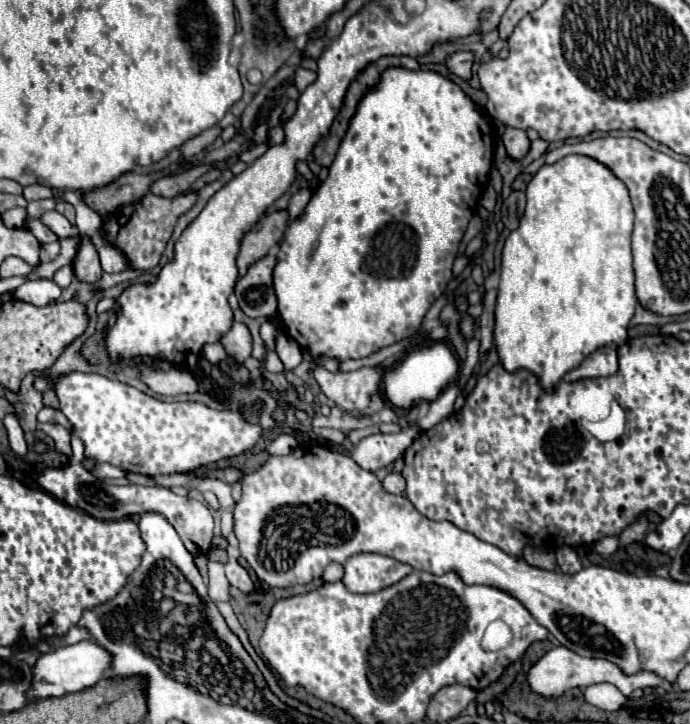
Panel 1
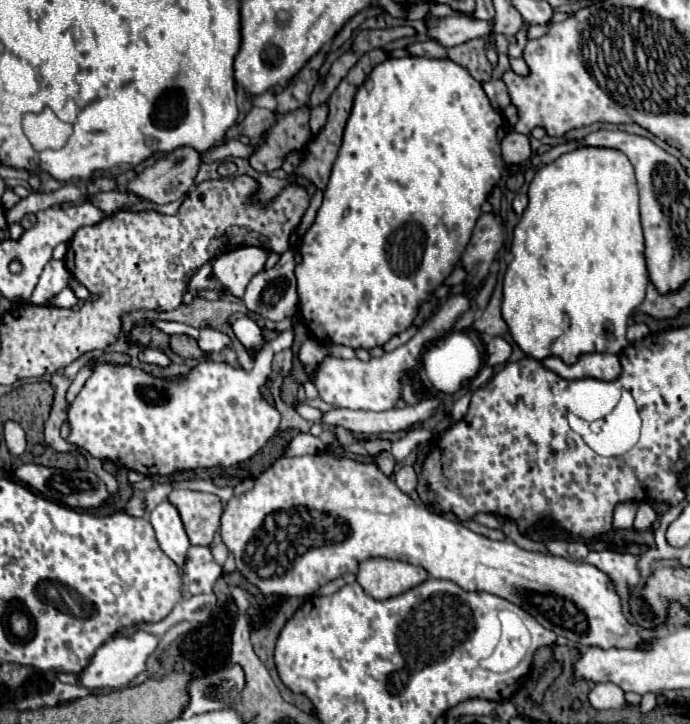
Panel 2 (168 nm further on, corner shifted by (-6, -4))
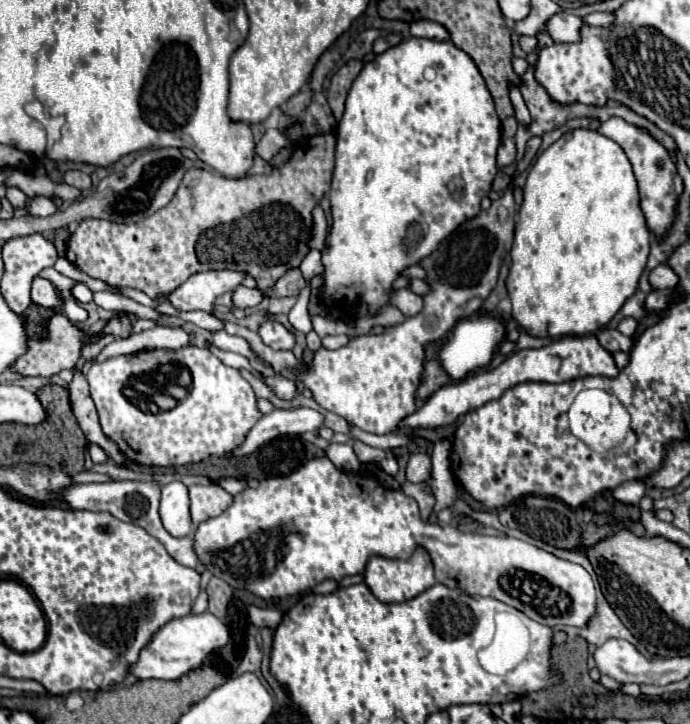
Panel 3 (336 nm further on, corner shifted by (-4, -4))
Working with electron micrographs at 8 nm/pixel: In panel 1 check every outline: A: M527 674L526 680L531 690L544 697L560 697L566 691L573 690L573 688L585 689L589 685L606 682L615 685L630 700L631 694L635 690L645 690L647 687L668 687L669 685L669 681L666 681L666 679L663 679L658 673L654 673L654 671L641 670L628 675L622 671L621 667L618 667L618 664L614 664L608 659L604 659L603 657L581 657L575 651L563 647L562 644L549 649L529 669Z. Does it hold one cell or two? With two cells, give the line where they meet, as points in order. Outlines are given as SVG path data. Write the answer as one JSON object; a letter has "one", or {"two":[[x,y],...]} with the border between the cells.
{"A":"one"}

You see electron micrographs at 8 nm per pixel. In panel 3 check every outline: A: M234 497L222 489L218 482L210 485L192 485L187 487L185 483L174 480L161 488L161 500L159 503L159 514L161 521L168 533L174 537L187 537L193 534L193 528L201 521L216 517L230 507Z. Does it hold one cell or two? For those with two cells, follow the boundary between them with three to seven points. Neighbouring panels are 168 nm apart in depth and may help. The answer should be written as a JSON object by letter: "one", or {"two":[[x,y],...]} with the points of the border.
{"A":{"two":[[189,488],[189,513],[191,523],[194,526]]}}

